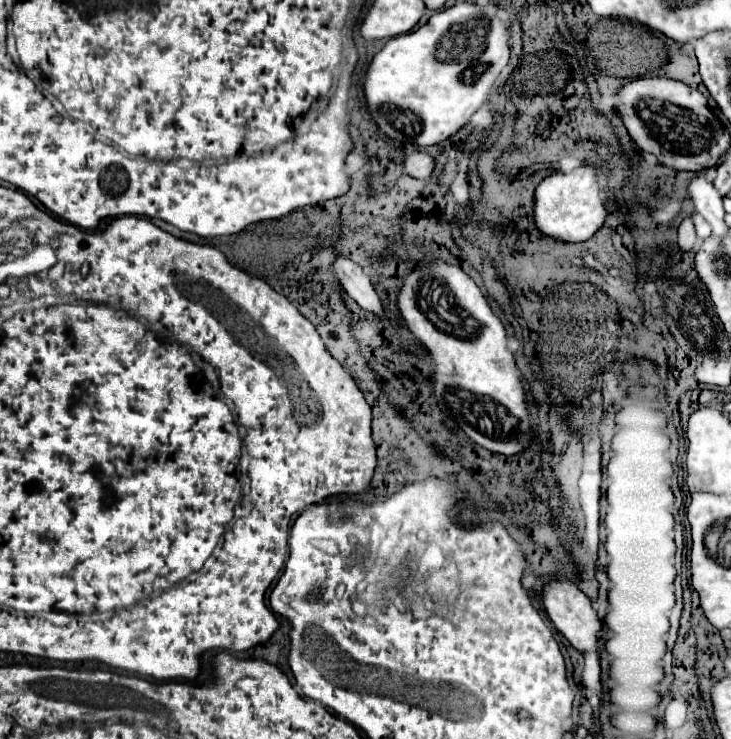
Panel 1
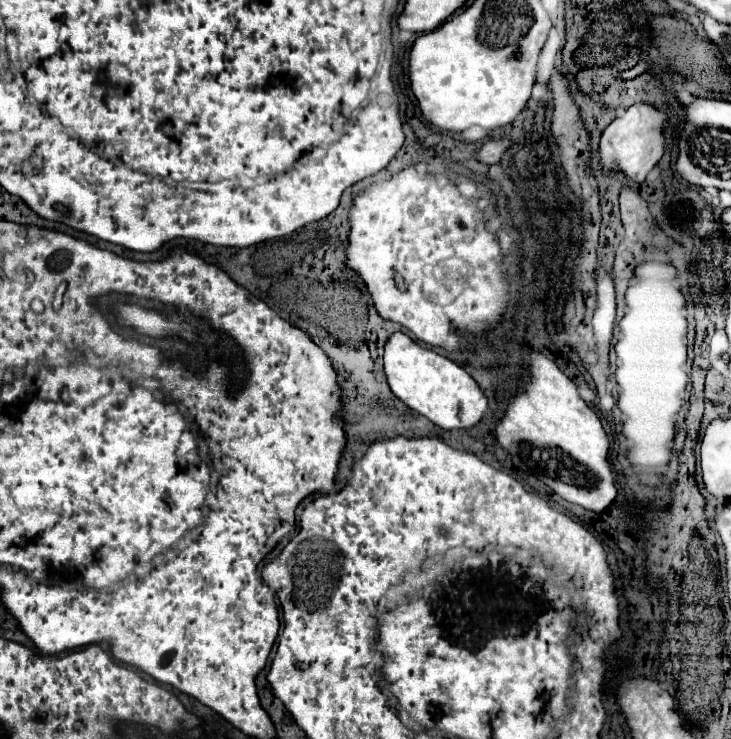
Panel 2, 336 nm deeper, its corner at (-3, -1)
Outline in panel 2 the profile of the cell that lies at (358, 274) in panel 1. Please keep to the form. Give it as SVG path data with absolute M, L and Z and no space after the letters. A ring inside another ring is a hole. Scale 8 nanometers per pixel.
M396 332L386 342L384 372L392 392L412 410L432 420L444 430L470 430L488 410L488 398L476 384L476 380L446 356L420 346L410 336Z

